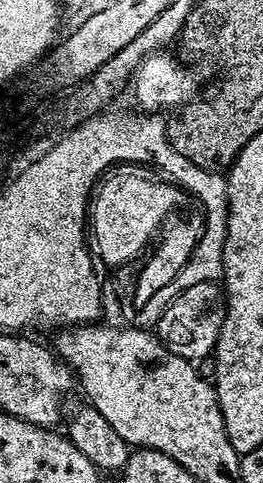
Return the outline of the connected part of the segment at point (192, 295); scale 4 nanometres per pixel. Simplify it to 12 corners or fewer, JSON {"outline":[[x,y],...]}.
{"outline":[[203,278],[162,309],[155,333],[192,362],[216,349],[224,289]]}

